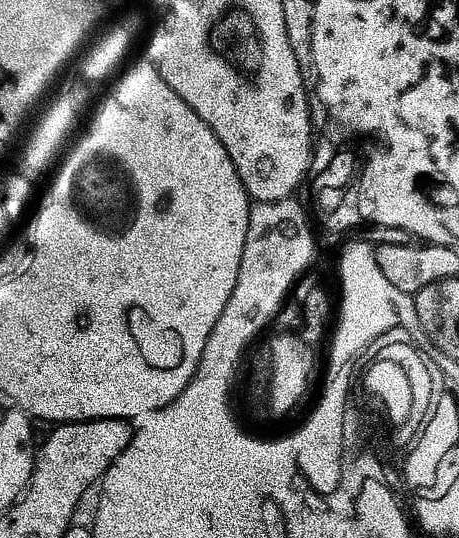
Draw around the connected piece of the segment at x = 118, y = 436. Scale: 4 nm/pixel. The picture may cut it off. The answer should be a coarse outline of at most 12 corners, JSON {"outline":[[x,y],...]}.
{"outline":[[129,421],[59,425],[32,480],[77,517],[135,429]]}

